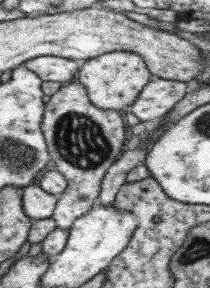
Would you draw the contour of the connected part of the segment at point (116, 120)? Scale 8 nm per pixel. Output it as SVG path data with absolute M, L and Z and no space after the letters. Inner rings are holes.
M80 82L64 85L46 101L41 131L49 159L66 182L66 189L58 196L51 219L58 230L68 230L78 217L90 211L90 207L96 203L102 176L127 147L128 133L120 113L91 105L87 91Z

